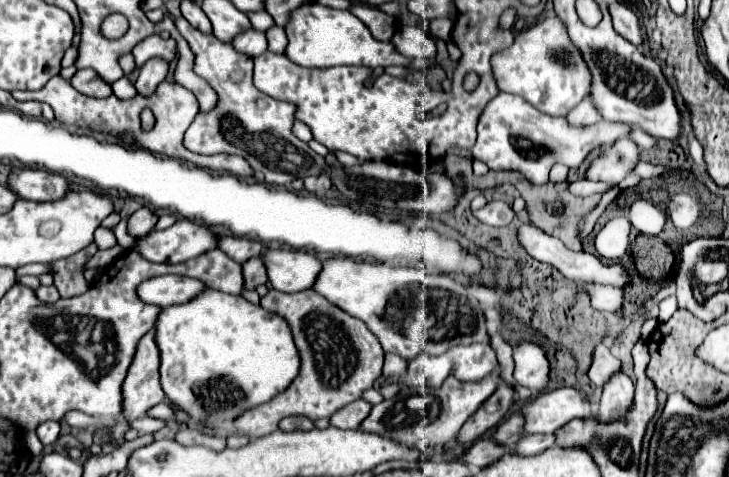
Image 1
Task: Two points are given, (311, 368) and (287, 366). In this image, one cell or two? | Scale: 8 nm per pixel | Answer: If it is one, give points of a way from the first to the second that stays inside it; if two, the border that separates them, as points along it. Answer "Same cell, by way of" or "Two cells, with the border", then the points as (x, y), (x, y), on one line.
Two cells, with the border (253, 409), (268, 403), (278, 393), (283, 393), (300, 374), (301, 357), (292, 335), (292, 328), (284, 317), (277, 316), (277, 313), (275, 313)

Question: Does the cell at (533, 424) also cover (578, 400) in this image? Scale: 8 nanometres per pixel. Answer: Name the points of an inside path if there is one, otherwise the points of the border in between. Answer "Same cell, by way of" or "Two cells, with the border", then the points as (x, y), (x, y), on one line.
Same cell, by way of (556, 410)

